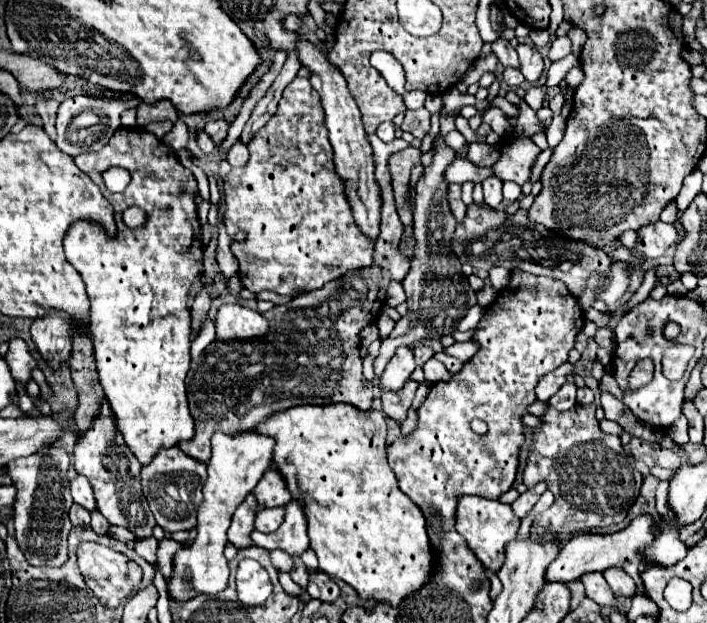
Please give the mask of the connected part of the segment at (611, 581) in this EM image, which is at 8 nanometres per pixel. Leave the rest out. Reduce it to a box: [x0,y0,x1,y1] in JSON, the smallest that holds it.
[602,567,636,597]

